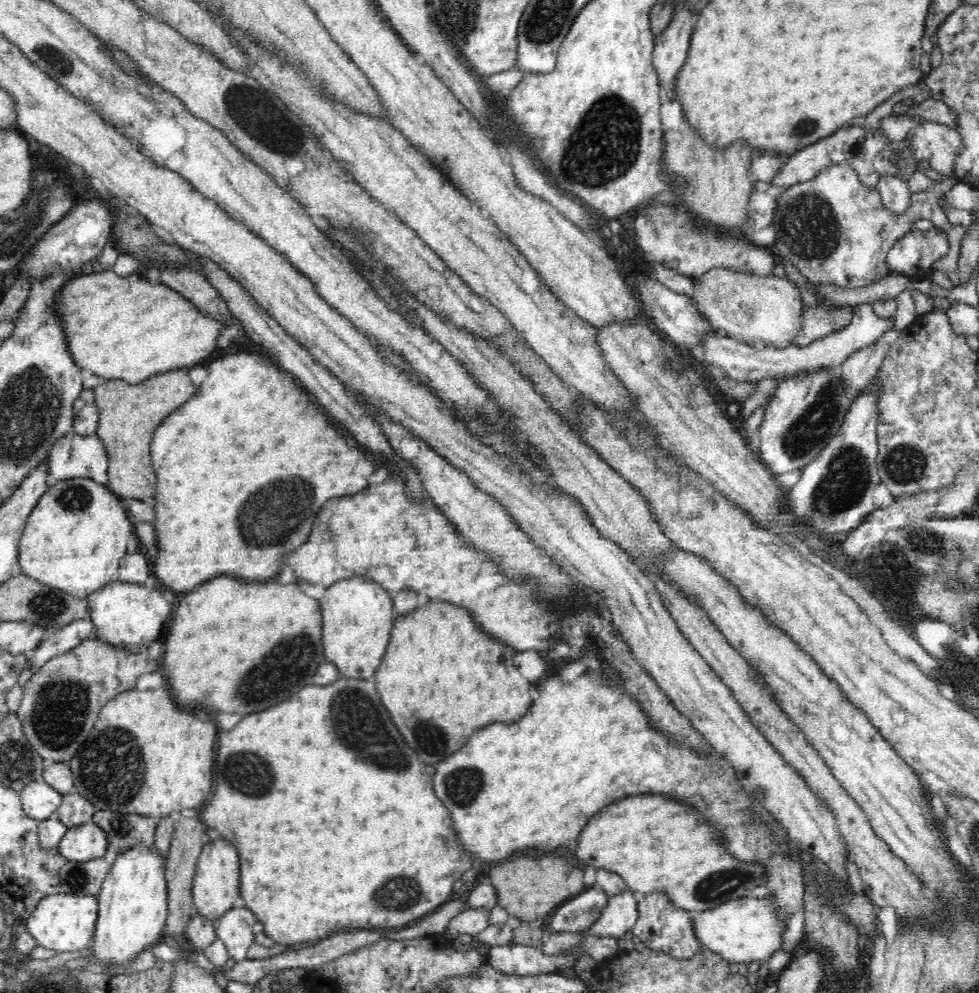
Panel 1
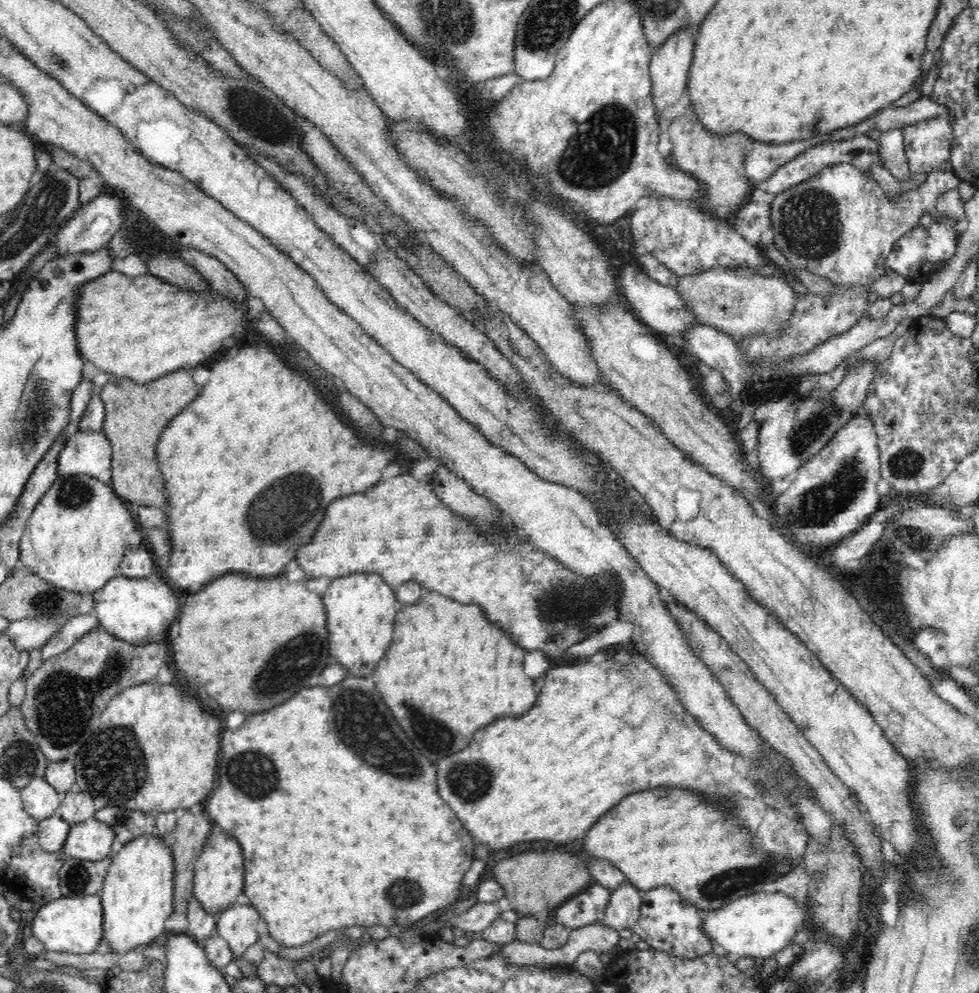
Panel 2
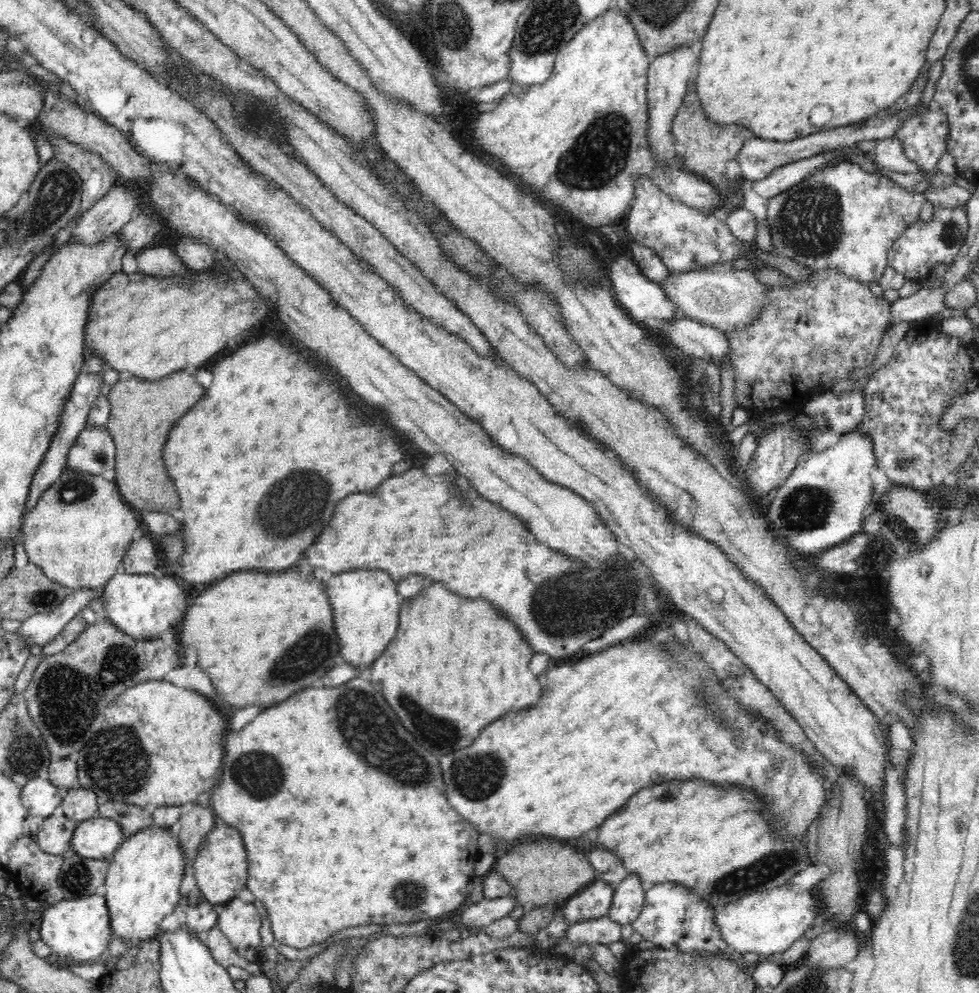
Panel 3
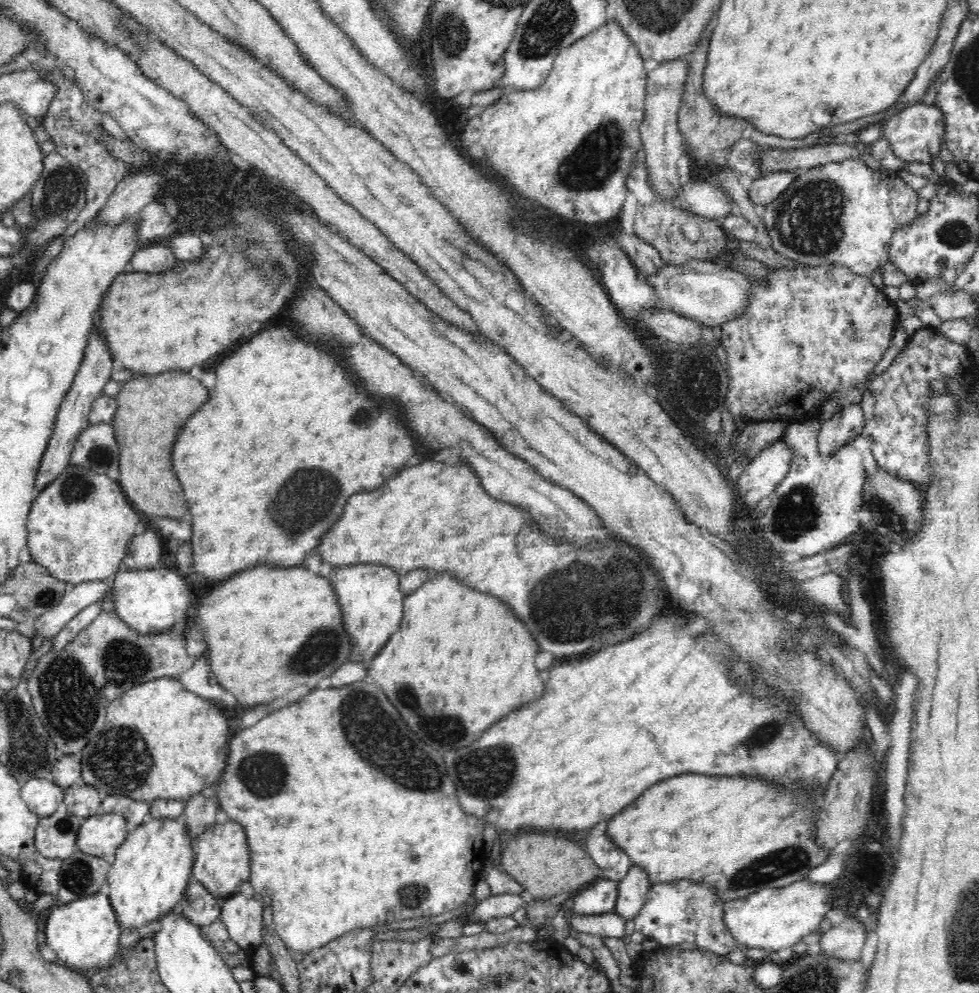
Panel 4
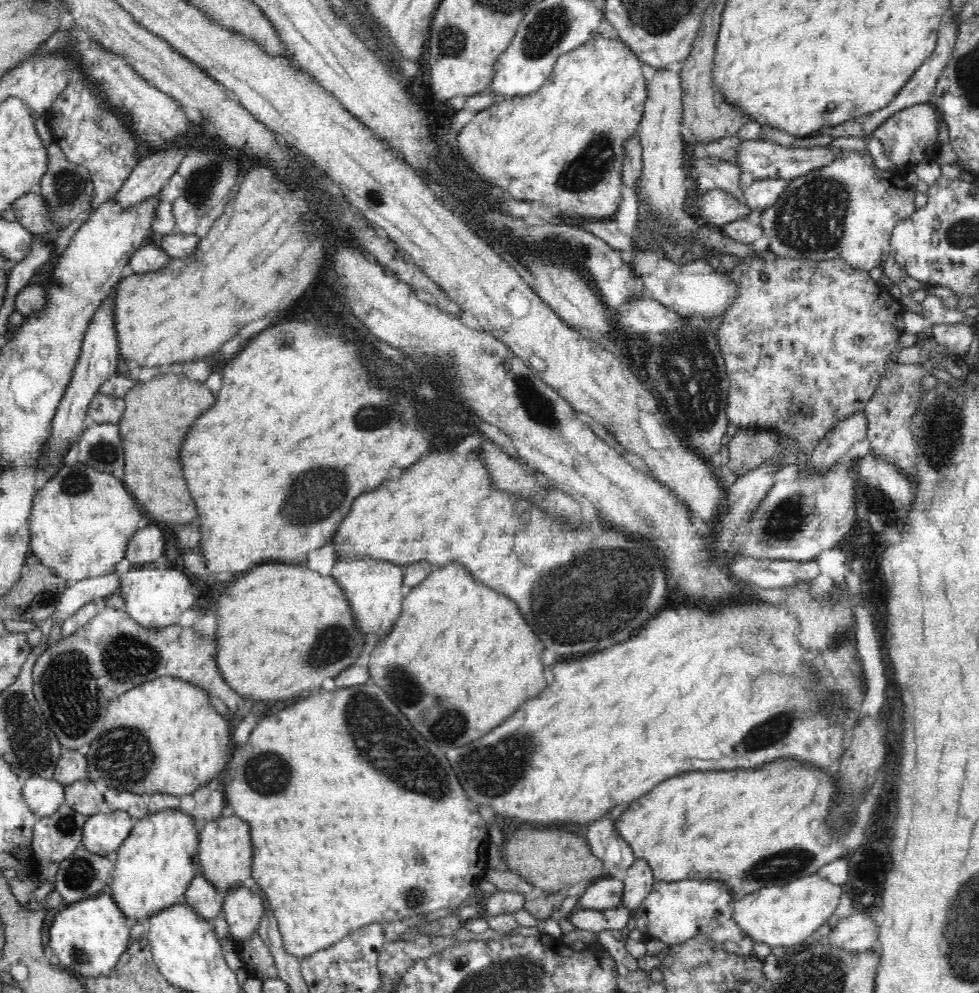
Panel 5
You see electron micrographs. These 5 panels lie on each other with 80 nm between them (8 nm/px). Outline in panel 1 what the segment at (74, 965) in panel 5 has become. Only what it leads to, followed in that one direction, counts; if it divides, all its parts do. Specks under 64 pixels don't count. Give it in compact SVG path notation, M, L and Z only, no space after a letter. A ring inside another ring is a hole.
M60 892L43 898L36 910L26 920L27 931L44 948L56 952L78 952L93 946L98 922L98 897L96 894L70 894Z

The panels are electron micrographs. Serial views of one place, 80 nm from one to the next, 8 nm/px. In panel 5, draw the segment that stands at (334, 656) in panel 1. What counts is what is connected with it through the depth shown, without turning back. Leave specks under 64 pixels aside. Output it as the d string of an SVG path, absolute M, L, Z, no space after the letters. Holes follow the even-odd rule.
M374 558L340 559L331 570L331 575L342 585L353 606L357 623L366 633L371 646L380 640L398 620L405 595L420 584L438 566L426 560L411 562L405 567L390 561Z

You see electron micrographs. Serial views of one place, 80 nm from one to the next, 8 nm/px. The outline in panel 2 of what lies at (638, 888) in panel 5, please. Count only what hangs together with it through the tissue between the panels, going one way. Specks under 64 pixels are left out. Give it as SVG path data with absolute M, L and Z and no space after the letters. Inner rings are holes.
M630 880L624 881L611 894L602 923L618 930L633 928L642 908L642 891Z

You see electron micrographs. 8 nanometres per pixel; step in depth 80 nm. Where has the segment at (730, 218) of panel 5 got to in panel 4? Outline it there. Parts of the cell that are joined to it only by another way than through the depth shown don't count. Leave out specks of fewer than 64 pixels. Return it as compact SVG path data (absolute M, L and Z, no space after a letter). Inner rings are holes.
M699 179L682 183L682 194L678 194L675 204L691 214L714 221L736 213L736 204L725 191L708 186Z

